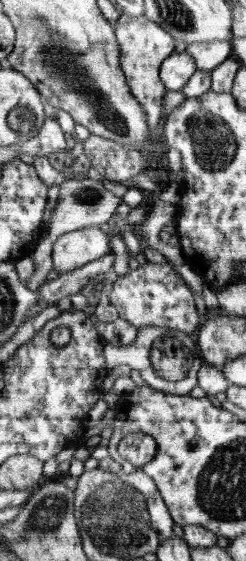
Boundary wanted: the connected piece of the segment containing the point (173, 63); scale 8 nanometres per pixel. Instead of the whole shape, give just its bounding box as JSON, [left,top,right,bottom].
[160,50,198,91]

